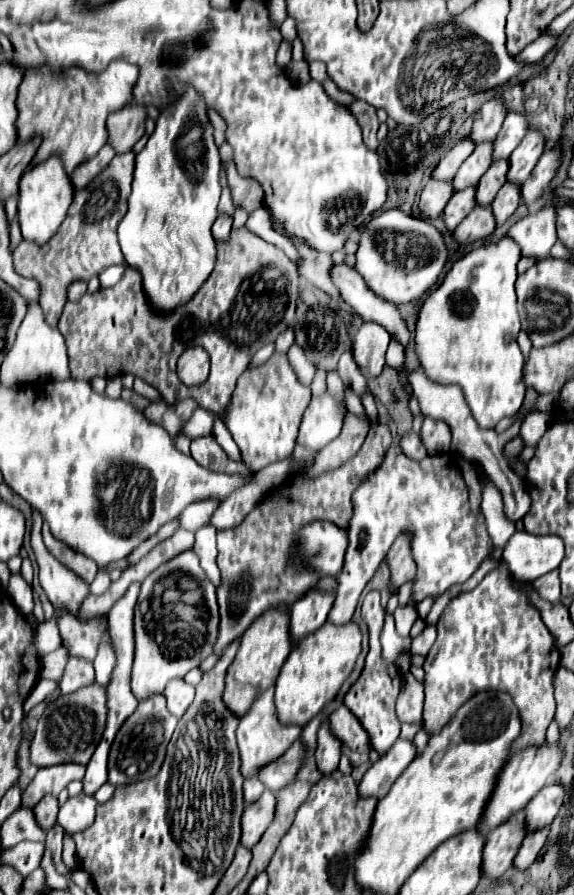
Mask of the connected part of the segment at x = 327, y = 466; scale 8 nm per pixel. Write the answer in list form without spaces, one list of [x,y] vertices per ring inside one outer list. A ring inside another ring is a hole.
[[[347,414],[339,438],[335,438],[335,442],[317,452],[315,464],[309,470],[309,474],[321,474],[325,470],[333,470],[343,462],[347,462],[349,458],[353,458],[359,452],[369,428],[371,428],[369,418]]]

